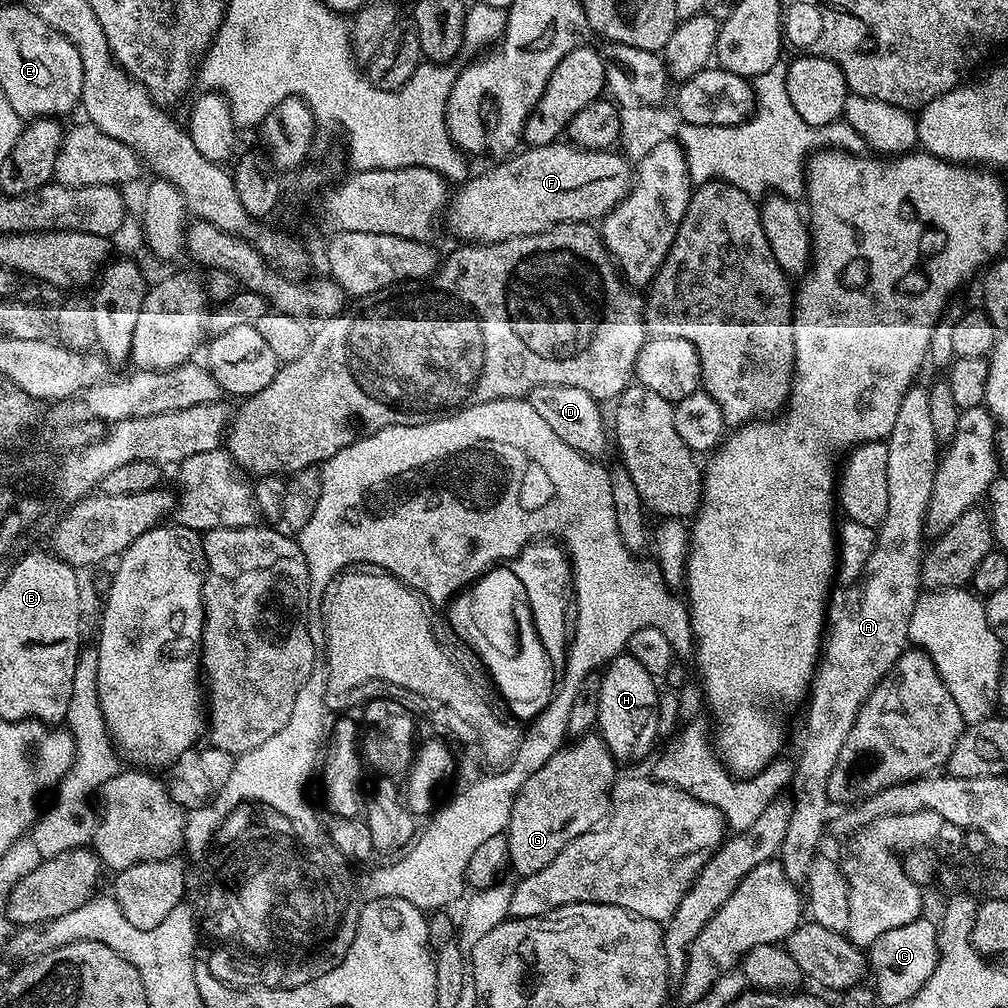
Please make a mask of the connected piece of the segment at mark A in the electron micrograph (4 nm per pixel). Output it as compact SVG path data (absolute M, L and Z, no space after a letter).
M921 386L912 387L906 394L906 398L902 398L902 406L898 406L898 418L894 418L894 430L890 430L890 434L887 438L887 446L889 453L887 455L887 489L889 490L889 509L886 510L885 520L878 527L876 532L876 545L874 550L870 554L870 562L866 562L864 567L864 575L859 580L853 582L852 585L847 589L848 597L844 600L844 609L836 616L836 621L831 621L830 631L827 633L826 639L822 644L822 655L820 657L819 665L816 669L816 674L812 678L812 686L810 689L810 695L807 697L806 705L808 704L808 718L804 722L804 741L800 744L800 757L794 760L795 772L791 779L791 792L796 794L796 800L794 799L794 805L792 807L792 817L790 818L790 826L786 830L786 838L782 838L782 846L778 853L778 859L781 864L784 865L786 870L786 878L790 878L797 884L797 886L803 885L807 881L808 875L810 874L810 866L814 862L814 858L818 854L816 848L820 844L820 839L823 838L824 832L826 836L826 825L829 823L830 815L828 816L828 807L830 807L830 801L828 799L828 778L832 773L832 768L835 766L838 760L838 754L846 738L850 734L850 730L854 726L856 721L856 715L860 713L860 706L866 702L866 698L871 692L876 689L877 684L884 679L885 676L891 672L894 665L898 662L898 658L903 654L909 647L910 641L908 638L908 631L910 630L910 614L914 614L914 606L916 600L920 597L922 591L922 585L920 583L920 561L924 559L926 551L926 521L928 519L928 507L930 506L930 494L934 490L934 474L936 473L936 465L939 464L942 457L941 445L936 443L934 438L934 425L930 422L930 406L928 405L928 391L927 387L920 388Z

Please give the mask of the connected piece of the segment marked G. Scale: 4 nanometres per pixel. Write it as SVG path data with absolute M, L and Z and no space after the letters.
M589 734L577 736L571 742L565 743L564 747L559 748L550 758L550 762L542 766L542 770L537 770L530 774L530 778L526 778L524 785L516 792L506 829L510 846L508 863L511 871L516 871L517 877L529 876L542 870L542 866L550 866L550 862L554 862L554 858L562 854L564 847L574 842L574 838L592 831L607 817L612 803L612 786L618 779L616 768L618 761L610 754L603 738L599 734Z

